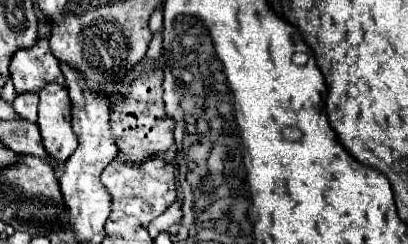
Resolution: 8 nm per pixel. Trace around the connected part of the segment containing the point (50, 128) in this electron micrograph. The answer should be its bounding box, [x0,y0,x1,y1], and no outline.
[38,83,76,165]

